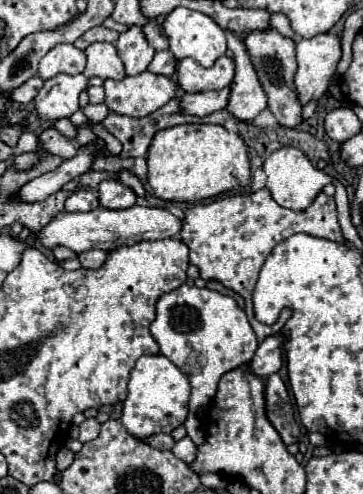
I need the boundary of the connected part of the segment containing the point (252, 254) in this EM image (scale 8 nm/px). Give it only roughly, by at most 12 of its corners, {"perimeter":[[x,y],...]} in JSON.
{"perimeter":[[267,189],[187,209],[181,241],[201,279],[245,299],[253,315],[259,271],[295,233],[347,243],[323,191],[303,211]]}

